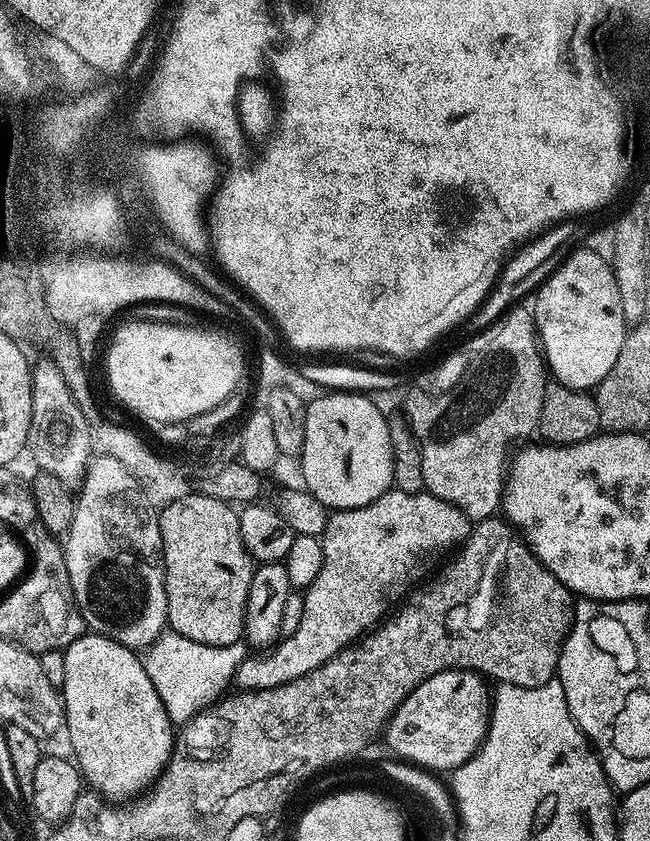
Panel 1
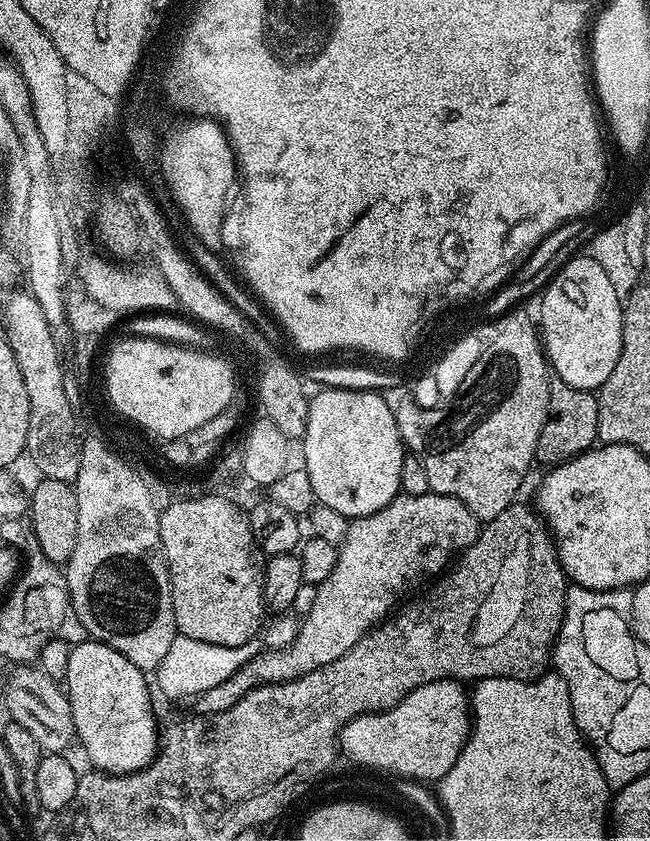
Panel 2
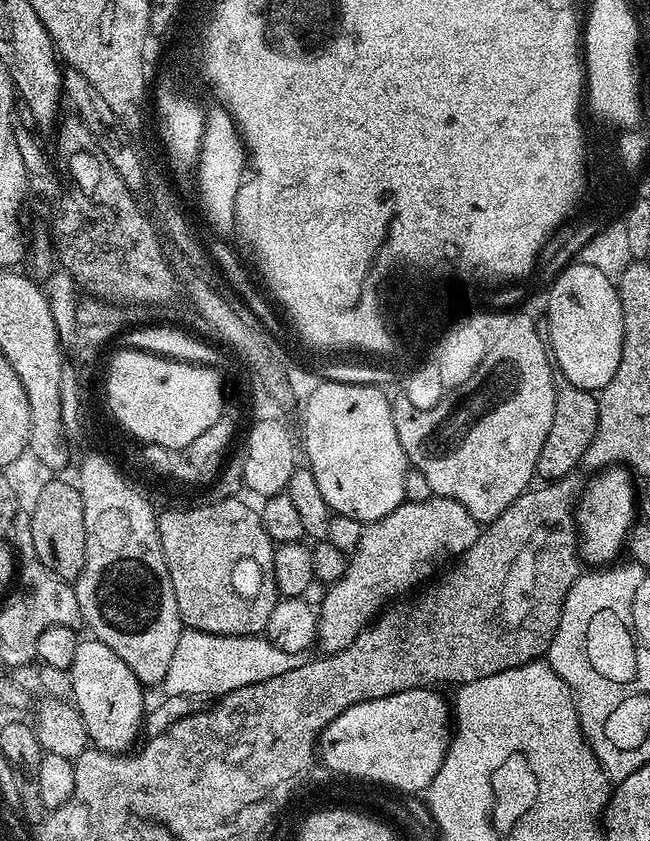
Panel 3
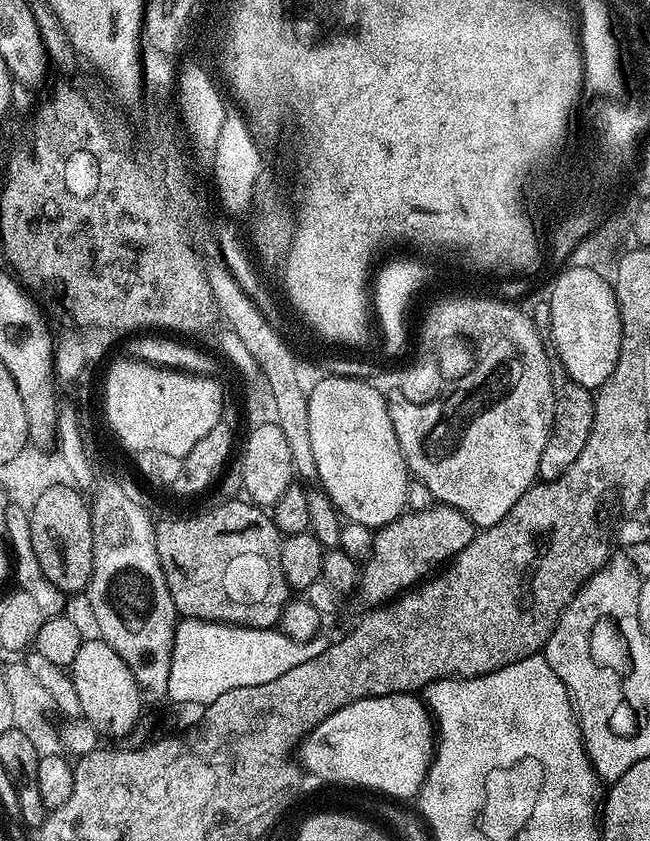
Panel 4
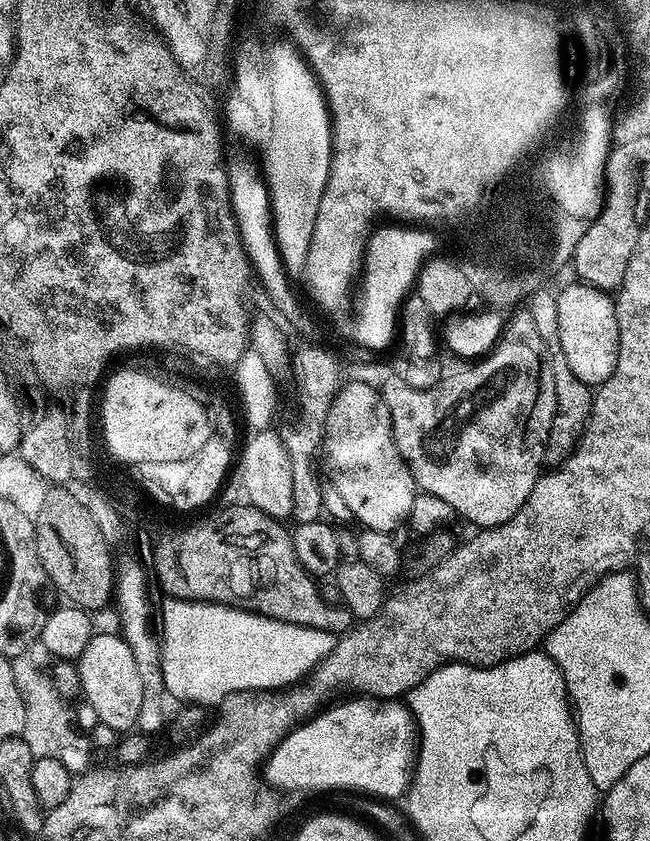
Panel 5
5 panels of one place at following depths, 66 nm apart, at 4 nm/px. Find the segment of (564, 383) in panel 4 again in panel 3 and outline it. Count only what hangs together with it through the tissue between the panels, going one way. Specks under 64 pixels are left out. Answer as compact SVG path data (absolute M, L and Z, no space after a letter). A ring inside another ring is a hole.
M563 378L557 379L555 386L554 422L550 422L546 442L542 442L542 454L538 454L536 463L536 476L544 482L571 477L572 471L581 467L586 450L598 430L597 397Z

